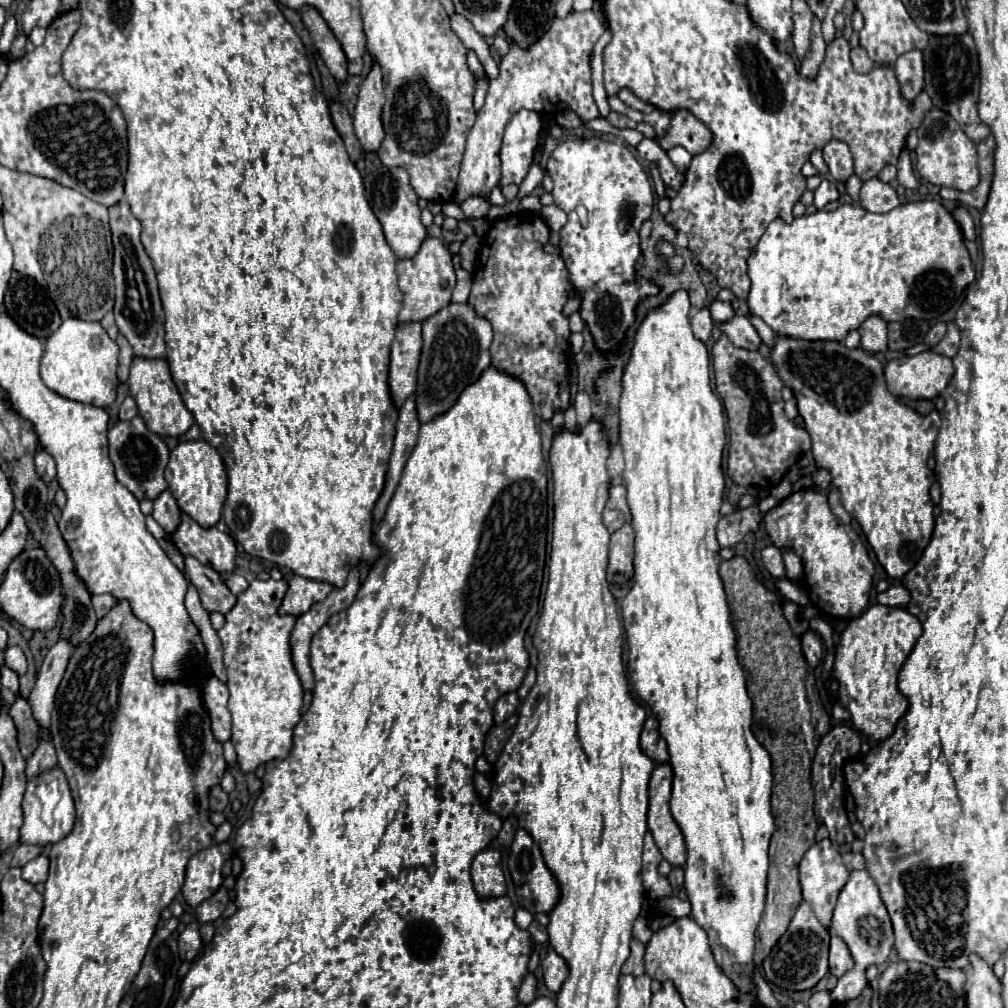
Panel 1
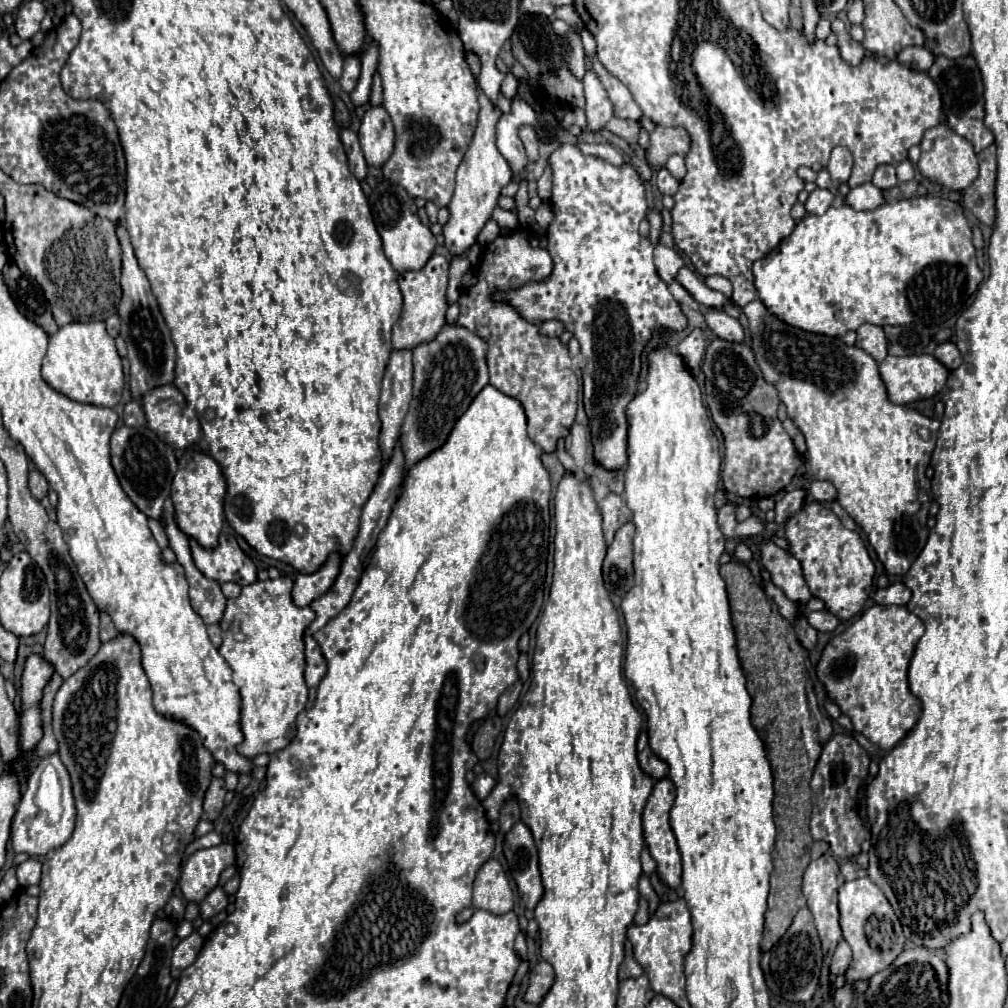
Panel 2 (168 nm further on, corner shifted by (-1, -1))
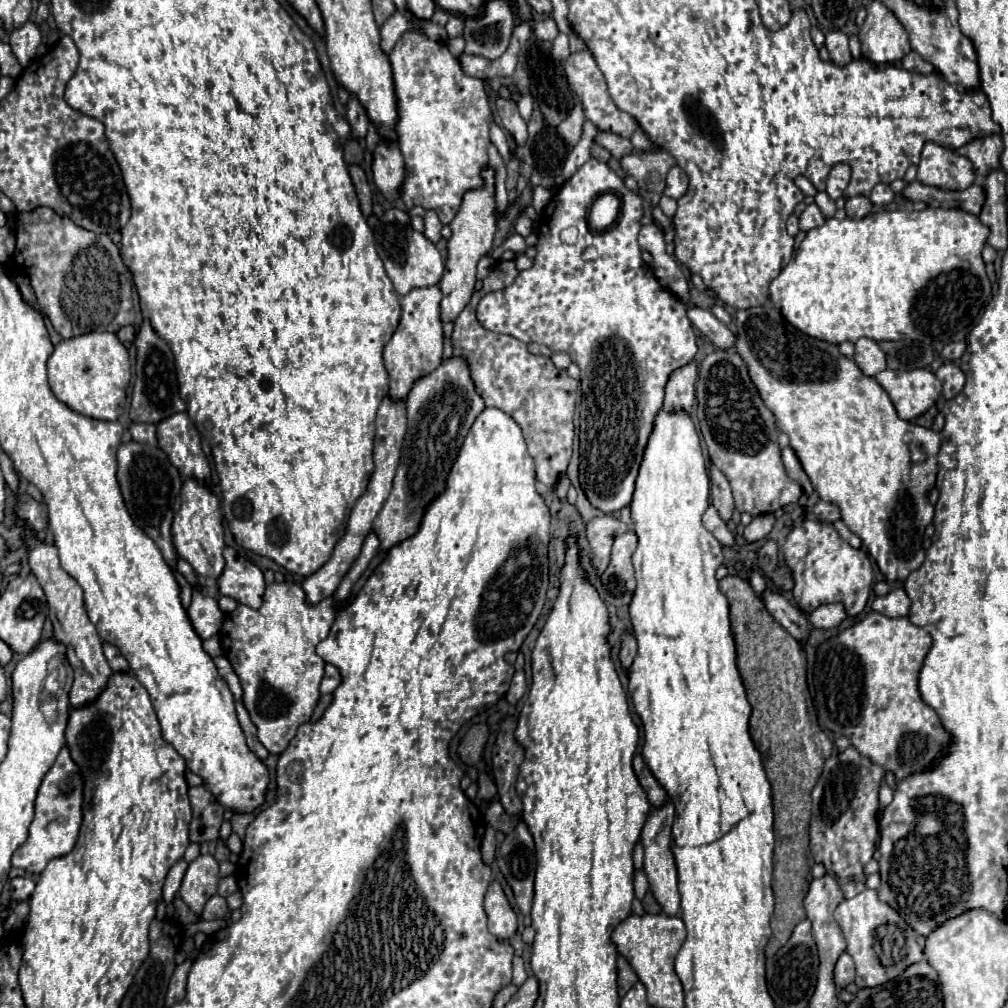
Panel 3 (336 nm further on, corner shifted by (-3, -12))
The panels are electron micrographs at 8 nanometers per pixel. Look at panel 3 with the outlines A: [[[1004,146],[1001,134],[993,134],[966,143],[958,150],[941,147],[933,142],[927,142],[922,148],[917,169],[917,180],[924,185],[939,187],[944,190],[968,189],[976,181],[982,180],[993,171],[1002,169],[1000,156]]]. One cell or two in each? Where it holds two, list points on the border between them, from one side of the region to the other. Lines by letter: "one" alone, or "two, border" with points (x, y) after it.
A: two, border (954, 152), (965, 156), (970, 161), (973, 172), (978, 179)

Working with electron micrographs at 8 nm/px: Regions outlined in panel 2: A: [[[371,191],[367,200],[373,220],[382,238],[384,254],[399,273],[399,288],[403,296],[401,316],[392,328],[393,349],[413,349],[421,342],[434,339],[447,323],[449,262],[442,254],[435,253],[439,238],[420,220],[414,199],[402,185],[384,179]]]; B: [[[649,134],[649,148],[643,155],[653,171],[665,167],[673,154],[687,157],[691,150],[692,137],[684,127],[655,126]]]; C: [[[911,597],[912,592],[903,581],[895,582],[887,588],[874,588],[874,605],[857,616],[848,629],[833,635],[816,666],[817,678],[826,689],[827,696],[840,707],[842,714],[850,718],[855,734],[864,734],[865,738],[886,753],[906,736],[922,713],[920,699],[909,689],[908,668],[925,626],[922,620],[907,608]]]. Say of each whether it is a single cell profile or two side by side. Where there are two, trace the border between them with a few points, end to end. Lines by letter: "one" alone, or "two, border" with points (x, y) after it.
A: two, border (434, 253), (421, 267), (407, 269), (399, 273)
B: one
C: two, border (874, 603), (890, 604), (906, 605)

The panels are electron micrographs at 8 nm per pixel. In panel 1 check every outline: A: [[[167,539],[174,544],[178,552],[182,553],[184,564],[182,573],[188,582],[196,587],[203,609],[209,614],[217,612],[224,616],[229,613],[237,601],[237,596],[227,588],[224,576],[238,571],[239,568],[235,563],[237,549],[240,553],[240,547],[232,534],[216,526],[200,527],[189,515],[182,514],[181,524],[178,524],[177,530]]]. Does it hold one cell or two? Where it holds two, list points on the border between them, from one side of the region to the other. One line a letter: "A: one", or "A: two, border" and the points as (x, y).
A: two, border (183, 556), (190, 555), (224, 575)

